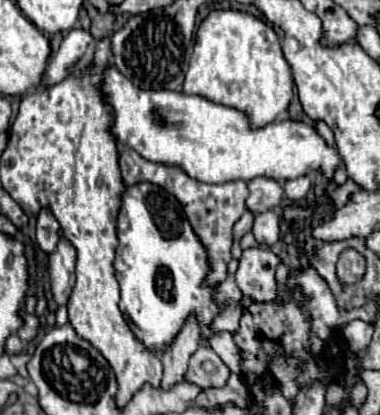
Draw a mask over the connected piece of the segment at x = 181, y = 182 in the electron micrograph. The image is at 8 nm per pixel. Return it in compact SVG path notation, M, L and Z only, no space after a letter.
M127 149L125 153L119 155L119 165L121 165L125 185L135 185L141 181L157 183L159 187L163 187L167 193L171 193L181 203L195 235L199 237L199 241L207 249L207 259L209 259L211 269L209 269L209 275L205 277L203 285L213 285L213 283L225 281L227 265L231 261L231 243L233 243L231 227L245 211L245 199L249 195L247 183L245 181L229 181L229 183L221 183L221 185L201 183L197 179L191 179L181 167L147 161L139 153L135 153L133 149Z

